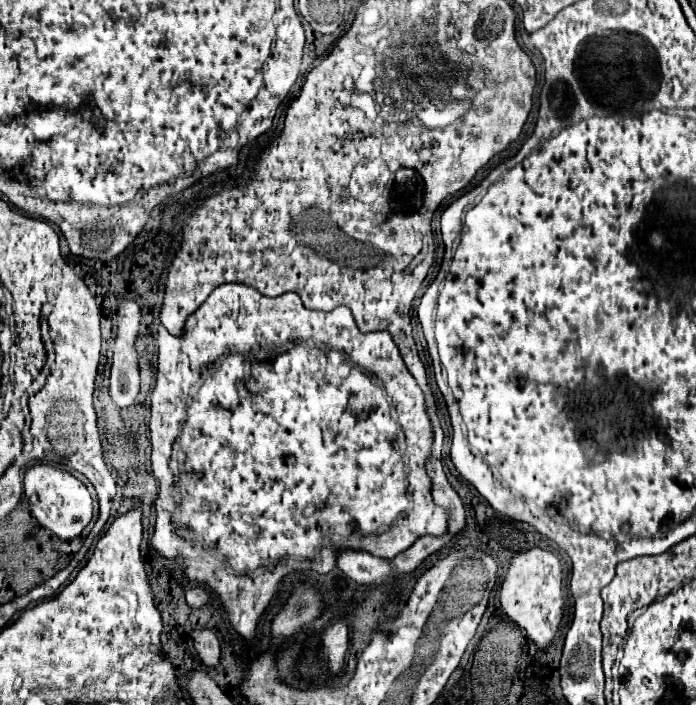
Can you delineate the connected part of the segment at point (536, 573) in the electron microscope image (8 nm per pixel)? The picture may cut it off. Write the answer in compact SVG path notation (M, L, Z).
M542 548L520 552L512 558L506 578L500 586L500 602L506 616L526 630L528 638L538 646L540 652L552 644L562 616L564 616L564 594L562 594L562 564L560 560Z

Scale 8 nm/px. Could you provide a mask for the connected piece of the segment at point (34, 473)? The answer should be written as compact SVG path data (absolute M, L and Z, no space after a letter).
M52 464L30 466L24 474L24 496L30 502L32 516L46 528L50 528L58 538L72 540L80 536L84 526L92 520L92 496L86 486L72 476L68 470L56 468Z

